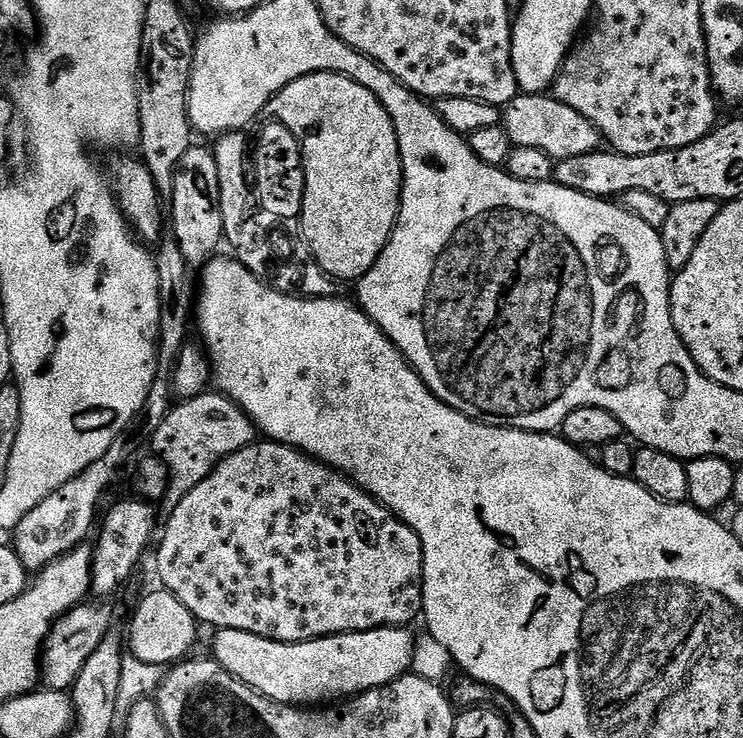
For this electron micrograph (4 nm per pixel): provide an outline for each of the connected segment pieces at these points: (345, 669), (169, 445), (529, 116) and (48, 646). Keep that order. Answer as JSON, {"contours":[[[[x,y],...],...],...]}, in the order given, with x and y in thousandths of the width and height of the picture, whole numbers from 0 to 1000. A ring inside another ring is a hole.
{"contours":[[[[544,848],[505,851],[497,856],[466,856],[460,862],[386,873],[331,859],[331,854],[299,851],[287,860],[291,863],[285,867],[284,888],[315,920],[371,954],[431,957],[454,946],[472,946],[499,932],[513,932],[545,915],[555,902],[557,871],[556,858],[549,855]]],[[[276,528],[268,537],[254,537],[241,543],[242,549],[217,572],[209,576],[202,598],[209,617],[219,623],[229,637],[231,652],[223,673],[227,684],[245,680],[266,653],[272,653],[310,615],[342,600],[347,581],[338,566],[314,542],[291,528]]],[[[747,133],[739,136],[705,136],[690,138],[677,148],[676,172],[689,188],[690,196],[697,201],[723,201],[744,214],[760,211],[777,211],[781,206],[801,206],[809,199],[810,186],[797,164],[790,163],[778,149],[769,146],[766,141],[756,141]]],[[[140,816],[129,817],[132,820],[118,817],[109,817],[81,835],[65,852],[63,863],[58,869],[57,916],[62,927],[65,921],[63,931],[71,936],[90,936],[121,886],[129,883],[136,870],[149,858],[149,824],[140,820],[144,818]]]]}

